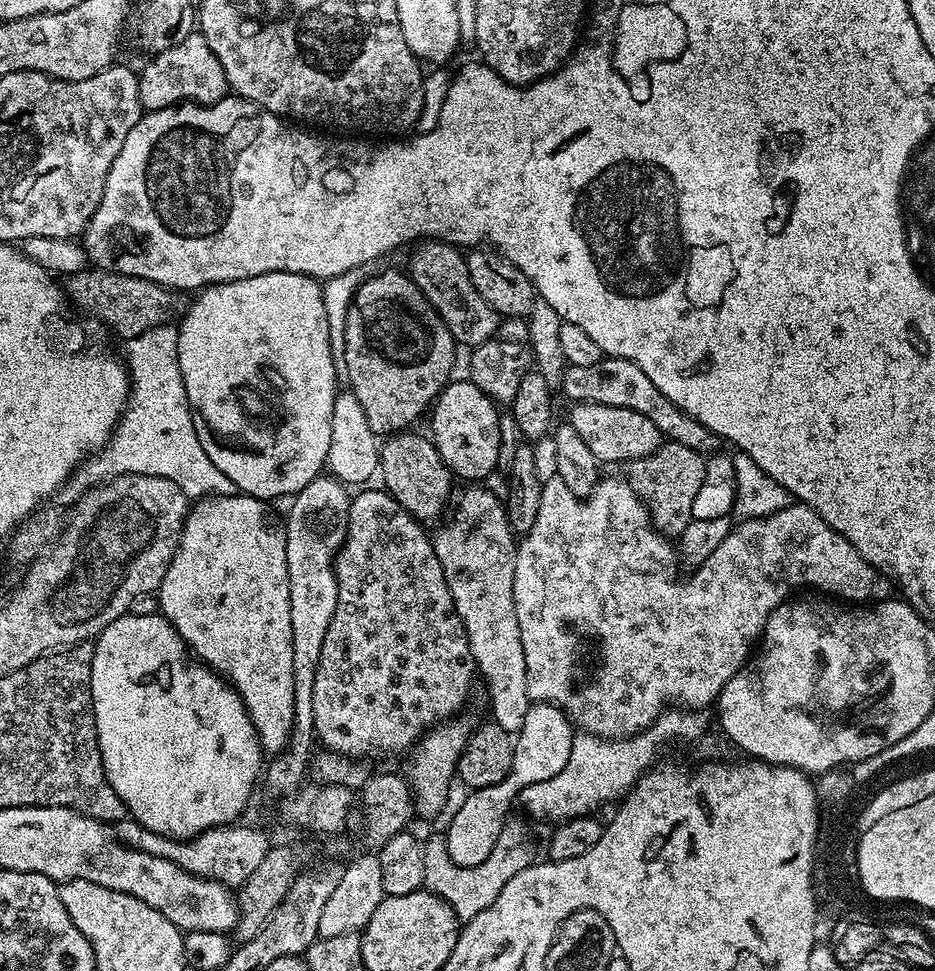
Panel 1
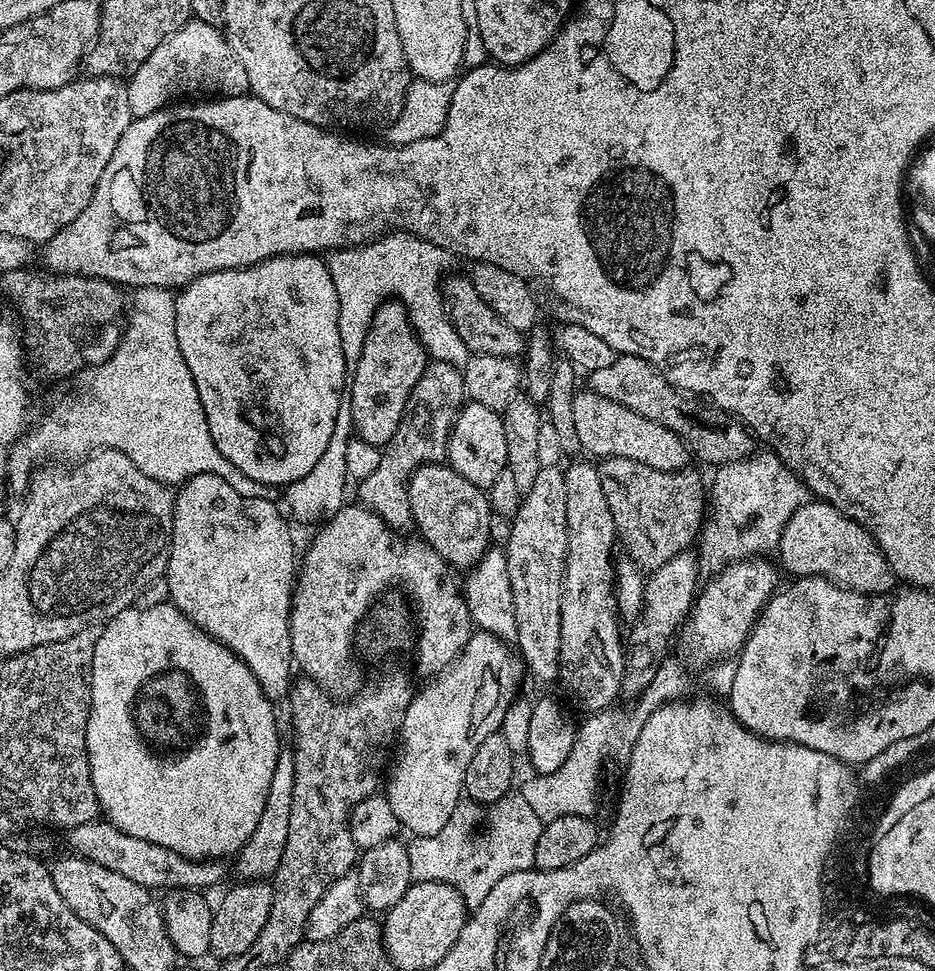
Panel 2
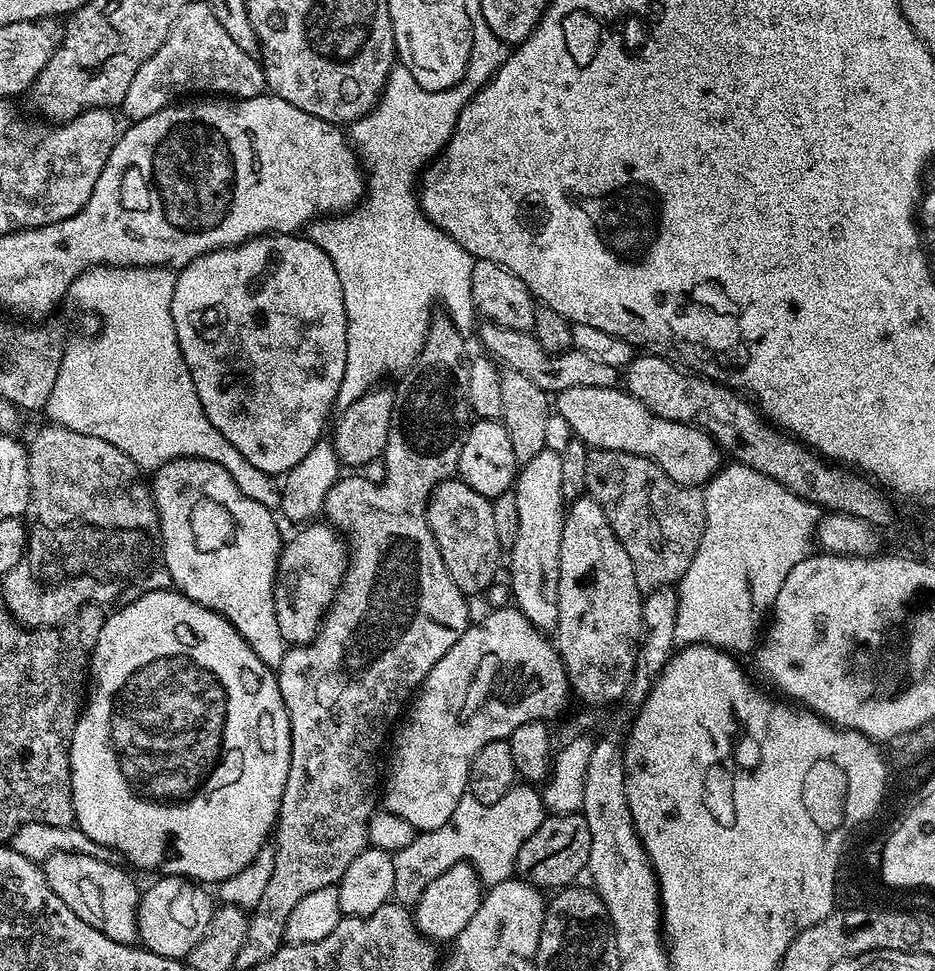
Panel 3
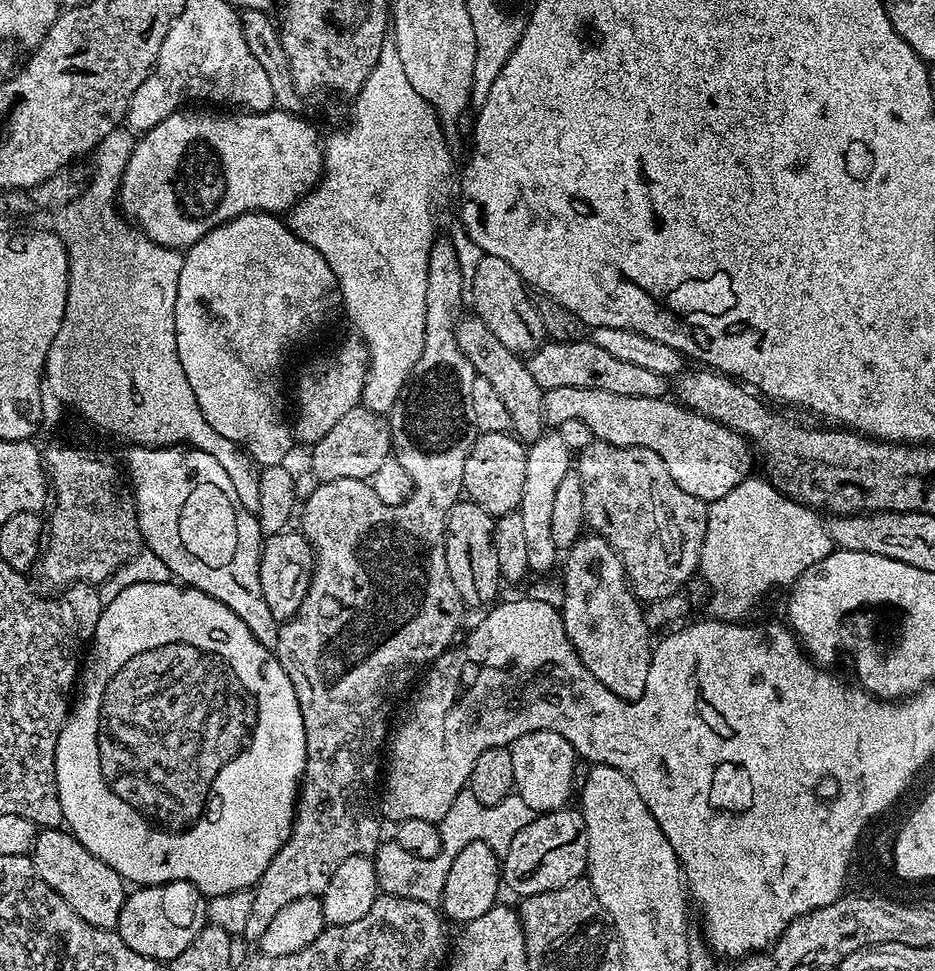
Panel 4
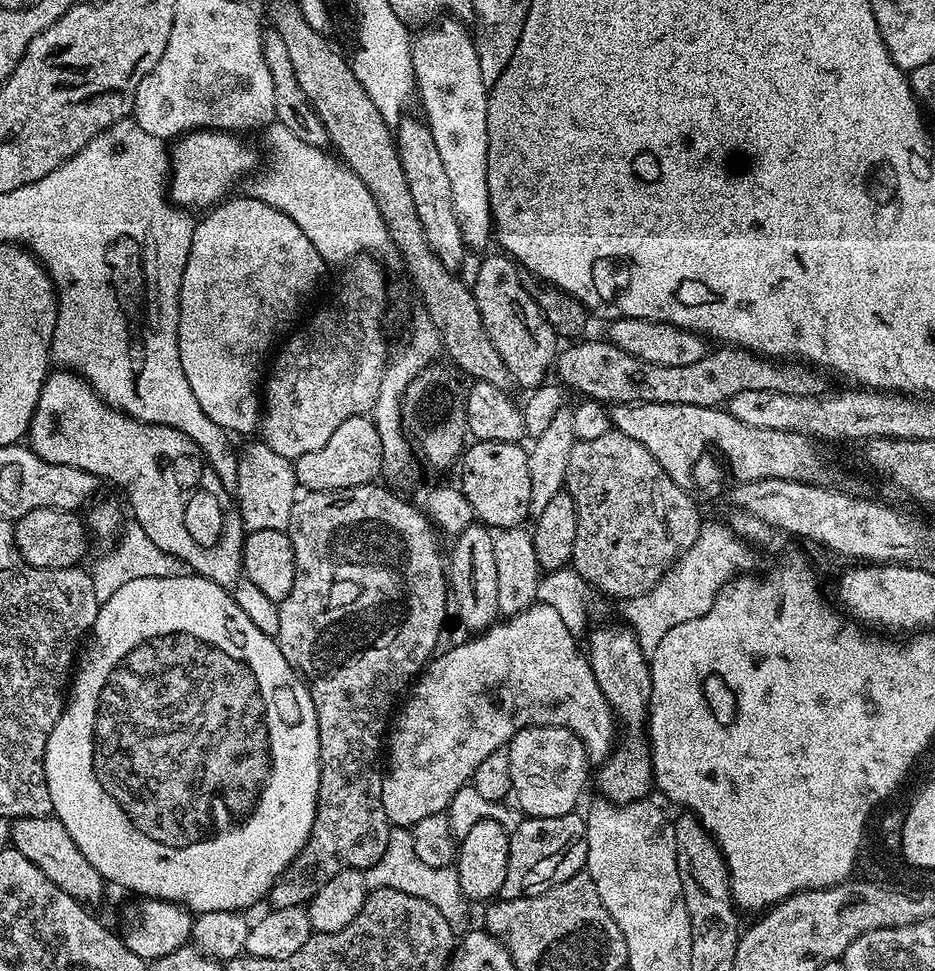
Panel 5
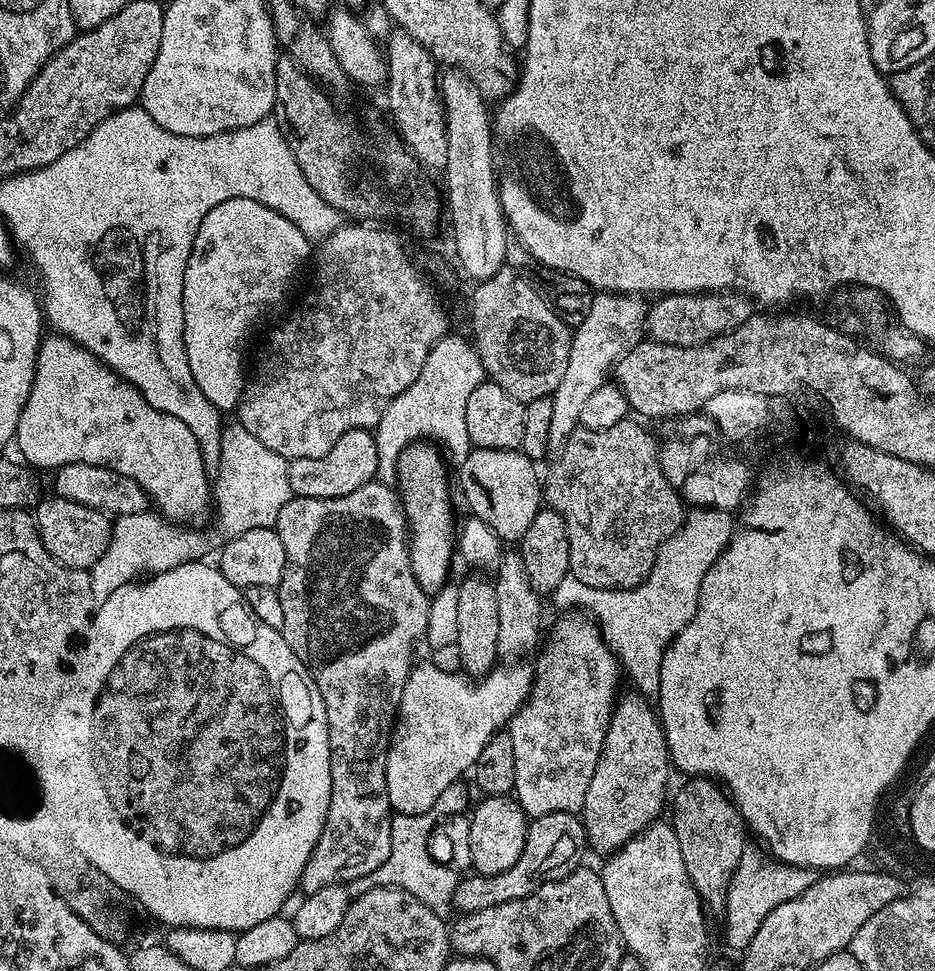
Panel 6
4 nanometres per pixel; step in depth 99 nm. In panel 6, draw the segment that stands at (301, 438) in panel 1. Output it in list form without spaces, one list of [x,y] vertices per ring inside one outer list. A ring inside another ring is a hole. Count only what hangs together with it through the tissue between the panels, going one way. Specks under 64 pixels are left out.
[[[230,198],[230,202],[222,202],[222,206],[214,206],[214,210],[210,210],[210,214],[206,214],[206,218],[202,218],[202,226],[198,226],[198,234],[194,238],[194,246],[188,255],[184,285],[182,286],[184,345],[186,346],[186,358],[190,362],[190,374],[194,374],[194,382],[198,382],[198,388],[206,394],[206,398],[210,398],[212,405],[215,408],[219,408],[221,413],[228,414],[231,408],[233,411],[239,405],[242,394],[244,393],[244,385],[246,383],[244,347],[248,344],[248,335],[251,334],[252,327],[263,316],[270,315],[283,302],[284,295],[288,292],[288,287],[295,282],[296,275],[300,272],[300,267],[307,260],[309,263],[313,252],[313,245],[306,238],[306,234],[302,234],[302,230],[298,230],[298,226],[294,226],[294,222],[290,222],[290,218],[282,218],[282,214],[278,214],[278,210],[270,210],[270,206],[262,206],[262,202],[254,202],[250,198]]]

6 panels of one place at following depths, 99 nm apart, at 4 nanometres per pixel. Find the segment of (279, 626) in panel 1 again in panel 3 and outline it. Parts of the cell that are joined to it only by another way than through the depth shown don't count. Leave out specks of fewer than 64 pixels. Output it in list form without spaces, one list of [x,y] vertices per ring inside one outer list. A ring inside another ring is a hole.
[[[171,460],[155,469],[153,476],[156,477],[151,477],[150,487],[160,519],[162,564],[168,569],[175,591],[224,616],[268,668],[279,668],[286,645],[282,630],[278,630],[278,614],[274,614],[276,567],[282,539],[280,528],[272,517],[275,516],[273,509],[262,506],[262,502],[254,502],[254,498],[246,498],[246,494],[238,490],[234,478],[230,478],[222,466],[209,460]]]

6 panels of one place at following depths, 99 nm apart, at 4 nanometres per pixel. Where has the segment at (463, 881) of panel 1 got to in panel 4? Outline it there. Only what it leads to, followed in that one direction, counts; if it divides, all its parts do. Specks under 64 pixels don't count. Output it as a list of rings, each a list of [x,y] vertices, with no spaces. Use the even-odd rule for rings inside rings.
[[[467,790],[460,792],[454,798],[450,810],[446,810],[446,814],[438,822],[442,846],[440,852],[434,854],[434,858],[418,858],[402,850],[402,846],[398,846],[395,842],[381,843],[376,849],[374,863],[380,892],[386,896],[414,898],[418,902],[439,905],[444,893],[446,874],[450,874],[450,866],[458,850],[462,850],[462,846],[470,846],[470,842],[486,842],[496,853],[503,854],[510,845],[516,843],[518,830],[522,830],[522,826],[529,824],[533,818],[532,808],[526,806],[526,802],[522,802],[522,798],[518,795],[507,796],[494,806],[482,806],[482,802],[478,802],[478,798],[474,798],[472,792]]]

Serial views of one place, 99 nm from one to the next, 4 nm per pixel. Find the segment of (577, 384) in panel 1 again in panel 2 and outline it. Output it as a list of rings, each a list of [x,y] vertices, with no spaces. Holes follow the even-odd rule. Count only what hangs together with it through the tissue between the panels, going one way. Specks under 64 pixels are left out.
[[[617,355],[610,366],[587,373],[586,380],[587,387],[602,394],[602,398],[610,398],[610,402],[618,402],[634,410],[634,414],[642,414],[642,418],[650,418],[650,422],[658,422],[666,426],[666,430],[674,430],[689,453],[704,464],[719,466],[753,455],[754,437],[745,424],[715,406],[690,398],[689,393],[666,382],[664,375],[642,358]]]

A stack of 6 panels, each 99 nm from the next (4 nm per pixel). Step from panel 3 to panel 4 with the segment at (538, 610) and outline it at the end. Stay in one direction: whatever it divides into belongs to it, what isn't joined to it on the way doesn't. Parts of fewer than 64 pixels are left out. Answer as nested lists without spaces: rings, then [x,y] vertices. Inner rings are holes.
[[[556,430],[545,431],[544,435],[527,445],[527,450],[526,482],[522,486],[522,502],[518,509],[522,518],[522,534],[526,538],[526,562],[533,573],[548,572],[555,566],[558,554],[550,526],[553,501],[562,478],[566,478],[573,467],[574,453],[568,449],[566,442],[562,442]]]

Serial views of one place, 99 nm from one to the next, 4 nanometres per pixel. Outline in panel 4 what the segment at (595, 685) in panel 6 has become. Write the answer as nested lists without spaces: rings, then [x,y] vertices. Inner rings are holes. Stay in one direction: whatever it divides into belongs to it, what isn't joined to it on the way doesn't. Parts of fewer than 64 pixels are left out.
[[[553,732],[522,734],[522,738],[518,738],[510,747],[514,758],[515,795],[520,796],[522,802],[526,802],[526,806],[532,808],[533,813],[557,812],[571,801],[568,800],[571,796],[573,799],[574,785],[578,780],[578,772],[576,776],[578,757],[574,746],[570,746],[570,742],[562,738],[562,734]]]

